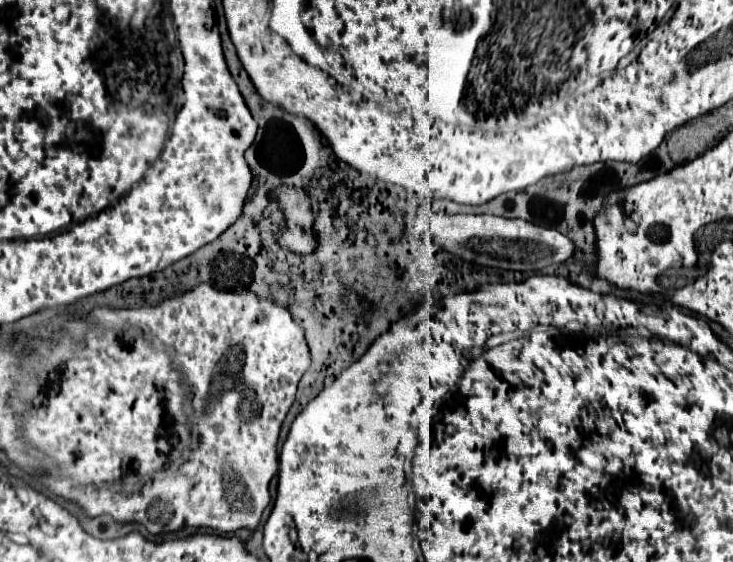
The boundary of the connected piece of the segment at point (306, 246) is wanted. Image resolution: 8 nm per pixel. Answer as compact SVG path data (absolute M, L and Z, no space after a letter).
M289 227L289 229L279 237L279 245L285 247L285 249L291 249L291 251L295 251L295 253L305 255L305 253L311 253L311 251L315 249L317 241L315 241L315 235L313 235L311 231L305 233L305 231L299 229L299 227Z

